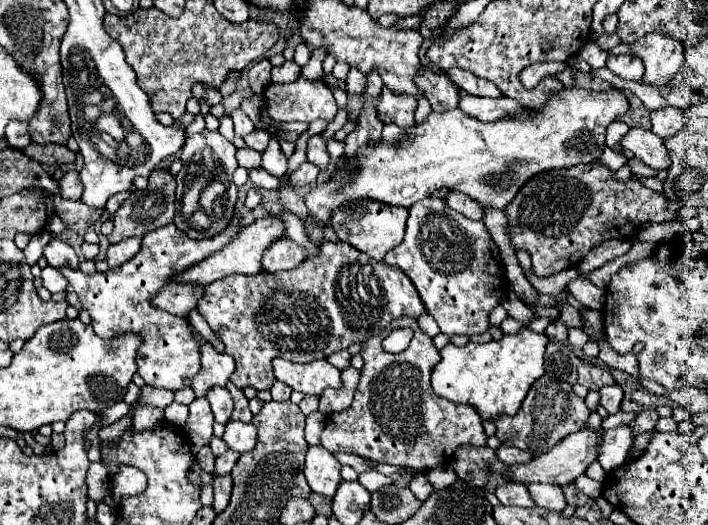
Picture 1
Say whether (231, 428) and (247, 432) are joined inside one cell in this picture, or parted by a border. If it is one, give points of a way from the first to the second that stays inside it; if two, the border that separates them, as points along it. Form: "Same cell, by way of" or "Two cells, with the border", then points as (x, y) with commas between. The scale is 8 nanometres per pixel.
Same cell, by way of (239, 428)

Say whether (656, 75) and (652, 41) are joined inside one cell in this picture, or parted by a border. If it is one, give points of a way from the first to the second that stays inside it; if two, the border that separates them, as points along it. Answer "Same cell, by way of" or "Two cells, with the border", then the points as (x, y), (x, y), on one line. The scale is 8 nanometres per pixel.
Same cell, by way of (653, 71), (657, 54)

